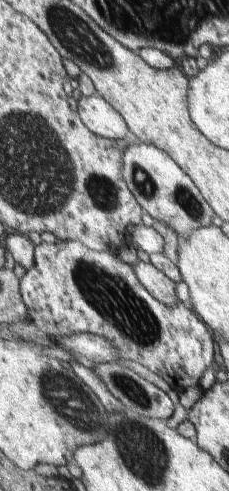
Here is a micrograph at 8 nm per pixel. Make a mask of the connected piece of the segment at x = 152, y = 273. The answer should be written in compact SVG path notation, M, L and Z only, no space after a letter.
M139 261L133 266L135 272L141 280L141 284L157 297L157 300L164 302L167 306L177 306L181 304L175 294L175 281L171 280L167 274L159 270L151 261Z

